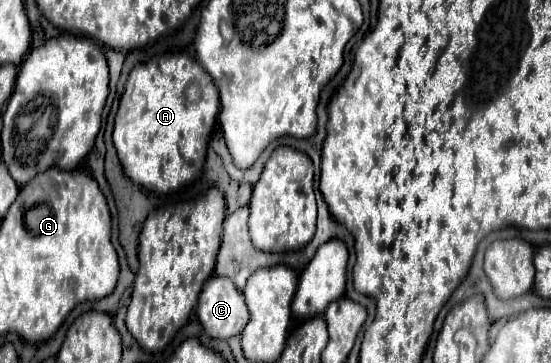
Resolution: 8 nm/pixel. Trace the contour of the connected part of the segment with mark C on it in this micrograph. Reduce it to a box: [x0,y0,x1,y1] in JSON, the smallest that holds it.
[195,277,249,339]

